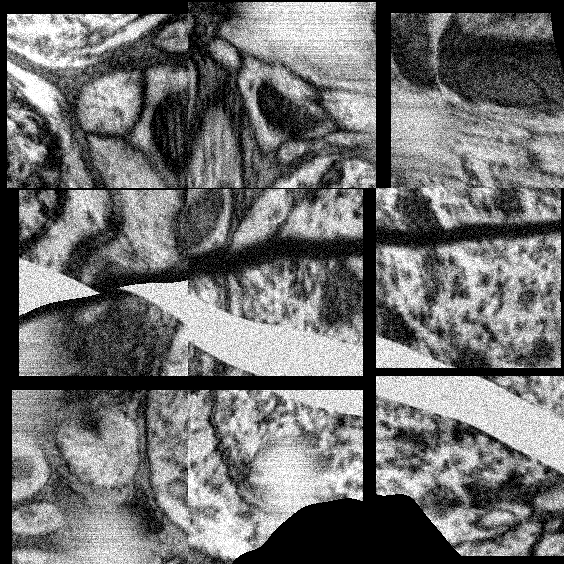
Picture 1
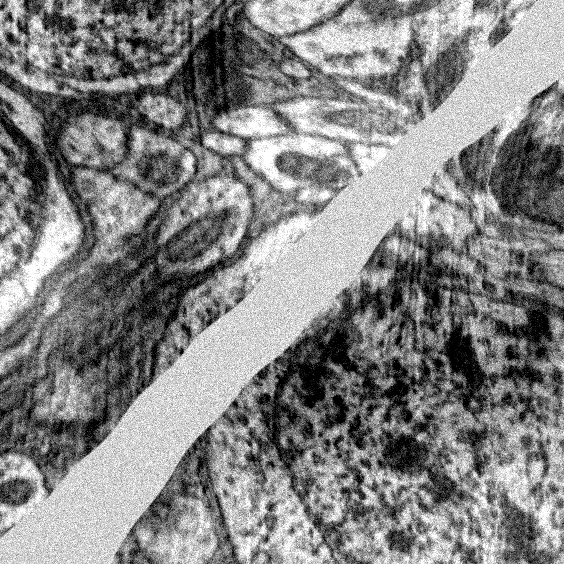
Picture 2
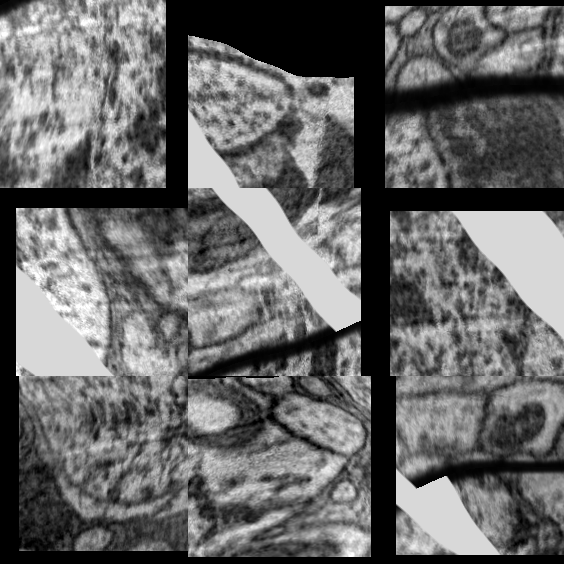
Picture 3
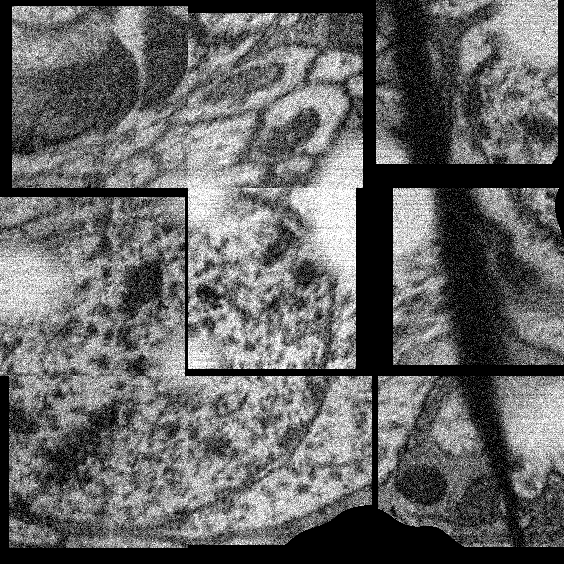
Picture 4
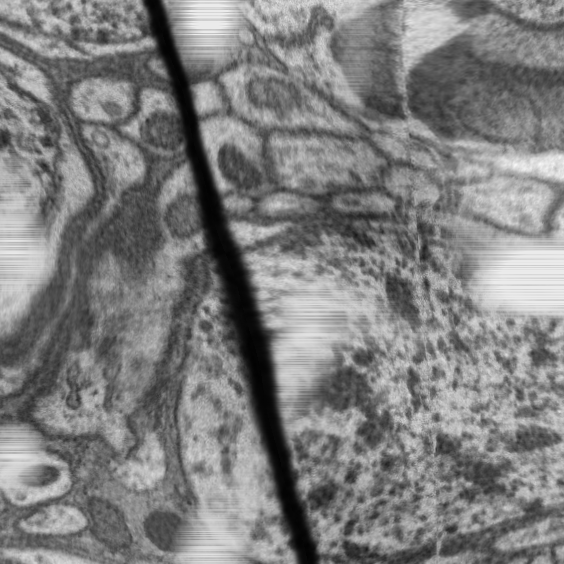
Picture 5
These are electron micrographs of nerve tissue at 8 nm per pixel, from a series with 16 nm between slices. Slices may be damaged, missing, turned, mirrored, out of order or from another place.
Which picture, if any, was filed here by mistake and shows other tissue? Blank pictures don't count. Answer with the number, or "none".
none

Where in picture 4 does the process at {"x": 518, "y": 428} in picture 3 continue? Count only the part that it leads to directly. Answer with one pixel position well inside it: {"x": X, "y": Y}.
{"x": 304, "y": 121}

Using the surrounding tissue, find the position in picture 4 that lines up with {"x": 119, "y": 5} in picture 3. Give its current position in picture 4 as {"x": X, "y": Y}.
{"x": 150, "y": 324}

